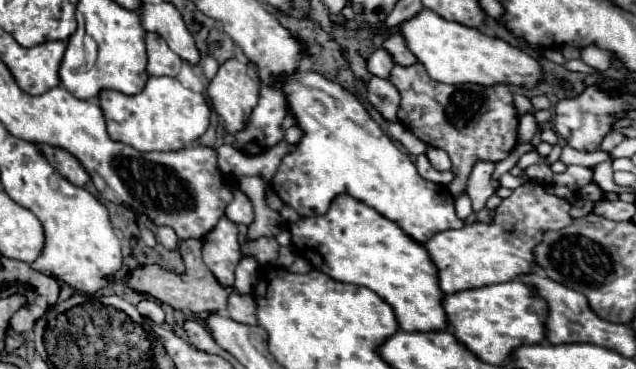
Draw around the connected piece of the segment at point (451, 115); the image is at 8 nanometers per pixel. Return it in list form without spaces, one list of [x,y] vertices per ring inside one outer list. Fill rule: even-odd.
[[[422,63],[410,67],[394,65],[390,81],[402,95],[398,121],[404,121],[418,139],[450,155],[454,181],[448,185],[448,190],[454,197],[466,193],[466,181],[476,161],[496,163],[506,159],[514,149],[518,115],[508,85],[444,85],[430,79]]]

